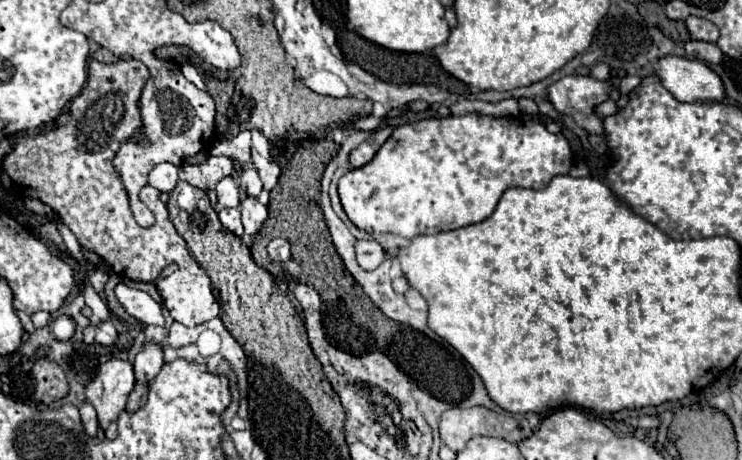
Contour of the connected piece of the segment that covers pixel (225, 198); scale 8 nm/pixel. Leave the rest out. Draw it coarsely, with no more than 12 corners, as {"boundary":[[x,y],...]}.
{"boundary":[[233,177],[217,187],[219,207],[239,207],[239,187]]}

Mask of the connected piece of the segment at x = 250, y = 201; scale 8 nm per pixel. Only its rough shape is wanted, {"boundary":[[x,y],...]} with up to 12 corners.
{"boundary":[[257,197],[239,207],[245,233],[253,235],[267,219],[267,207]]}

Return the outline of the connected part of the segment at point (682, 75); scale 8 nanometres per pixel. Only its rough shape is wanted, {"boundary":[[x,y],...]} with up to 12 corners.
{"boundary":[[671,55],[653,69],[681,103],[725,97],[703,61]]}

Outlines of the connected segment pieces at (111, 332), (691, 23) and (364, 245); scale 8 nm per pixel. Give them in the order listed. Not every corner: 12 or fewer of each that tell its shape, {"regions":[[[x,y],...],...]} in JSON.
{"regions":[[[101,323],[95,331],[95,341],[113,345],[117,329],[111,323]],[[689,17],[691,39],[717,43],[719,29],[701,17]],[[357,241],[355,257],[363,269],[377,269],[385,251],[375,241]]]}

